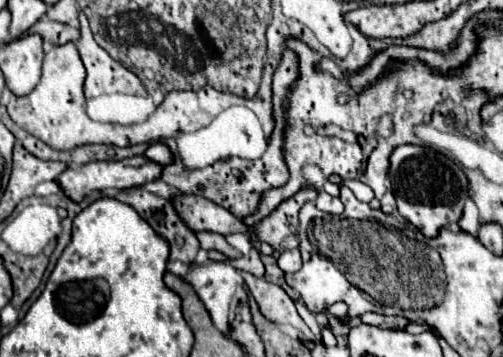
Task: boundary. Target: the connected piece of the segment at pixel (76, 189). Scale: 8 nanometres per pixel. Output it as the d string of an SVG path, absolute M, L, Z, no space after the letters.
M133 156L133 158L125 158L125 160L103 160L103 162L89 162L85 166L81 166L79 170L71 170L67 168L61 176L59 176L59 186L65 192L65 196L71 202L81 202L89 192L93 190L105 190L105 188L133 188L133 186L141 186L145 182L153 182L157 180L161 174L161 166L147 160L145 156Z

